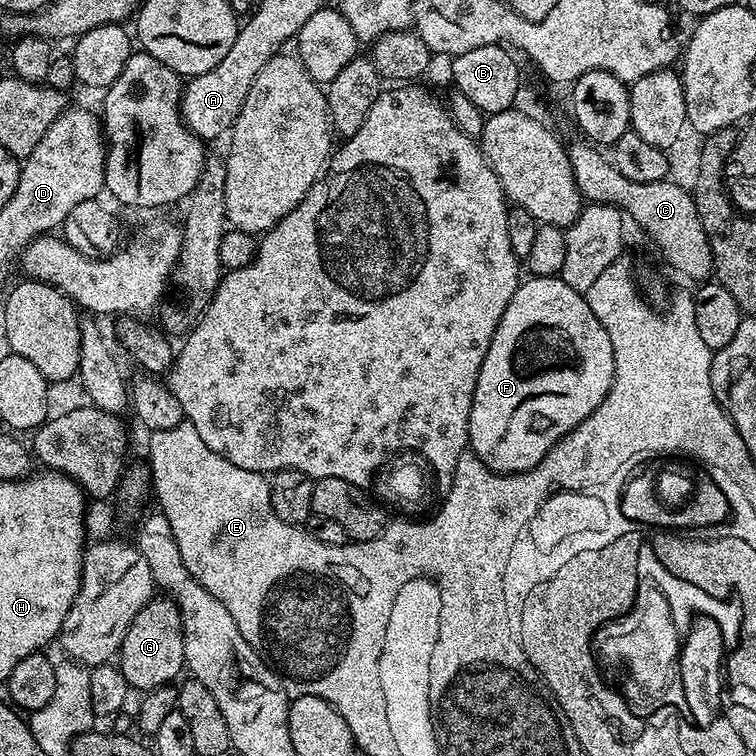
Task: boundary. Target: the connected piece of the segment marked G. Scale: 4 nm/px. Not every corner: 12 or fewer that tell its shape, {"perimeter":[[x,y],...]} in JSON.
{"perimeter":[[154,598],[120,647],[129,689],[171,685],[185,671],[182,614]]}

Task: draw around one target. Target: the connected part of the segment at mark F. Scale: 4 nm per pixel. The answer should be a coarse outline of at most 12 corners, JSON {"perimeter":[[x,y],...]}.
{"perimeter":[[532,276],[478,370],[468,448],[539,468],[616,383],[585,293]]}

